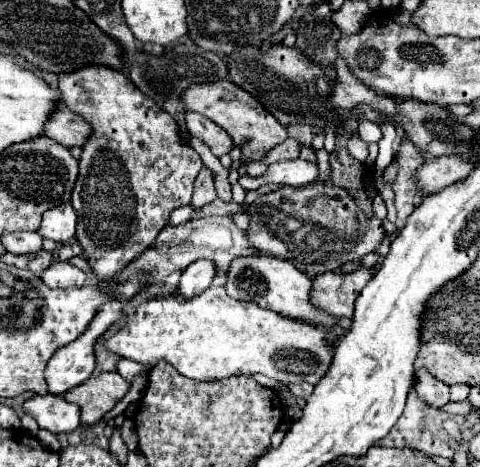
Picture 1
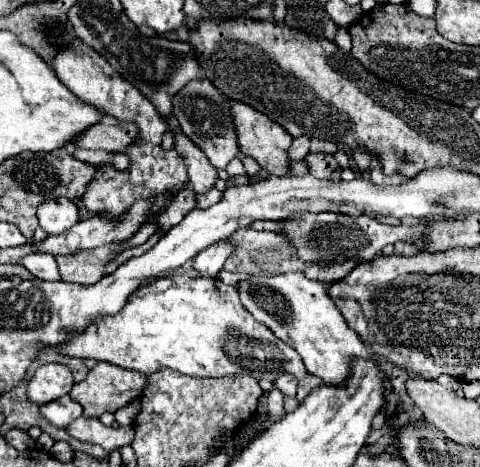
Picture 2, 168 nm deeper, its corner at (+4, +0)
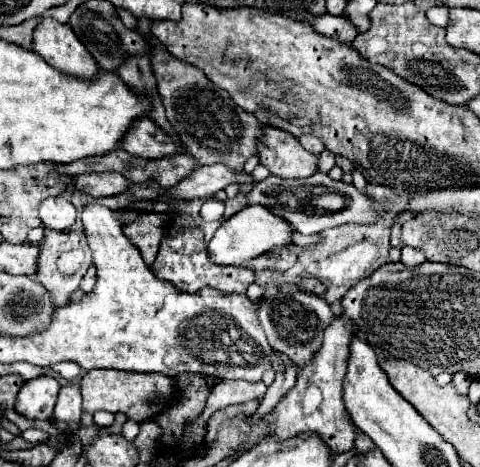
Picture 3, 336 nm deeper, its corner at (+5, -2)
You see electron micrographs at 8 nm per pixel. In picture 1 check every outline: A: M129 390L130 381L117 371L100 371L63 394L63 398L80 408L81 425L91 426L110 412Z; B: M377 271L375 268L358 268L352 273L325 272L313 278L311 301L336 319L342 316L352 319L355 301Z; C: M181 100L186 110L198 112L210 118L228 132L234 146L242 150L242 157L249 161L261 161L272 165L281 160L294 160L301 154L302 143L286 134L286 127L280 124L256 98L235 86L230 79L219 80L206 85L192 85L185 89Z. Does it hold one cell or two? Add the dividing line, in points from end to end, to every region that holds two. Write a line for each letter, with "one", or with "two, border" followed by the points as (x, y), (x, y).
A: one
B: one
C: two, border (288, 138), (276, 145), (262, 159)

